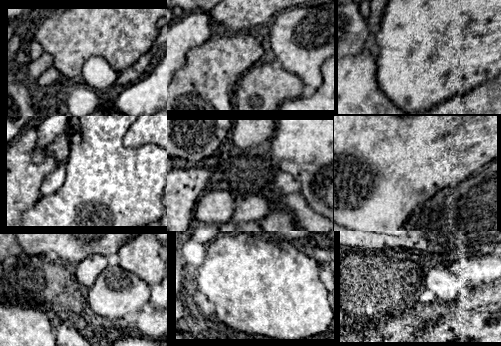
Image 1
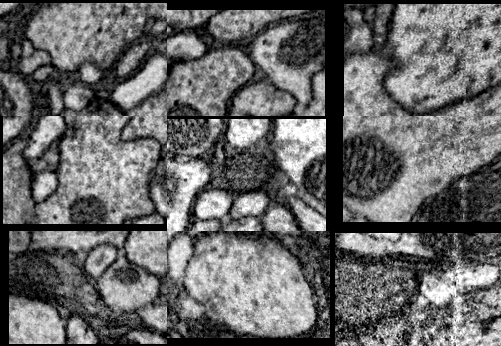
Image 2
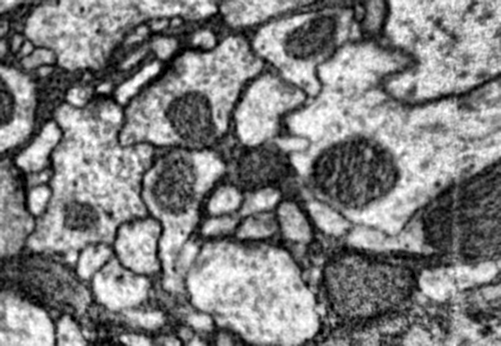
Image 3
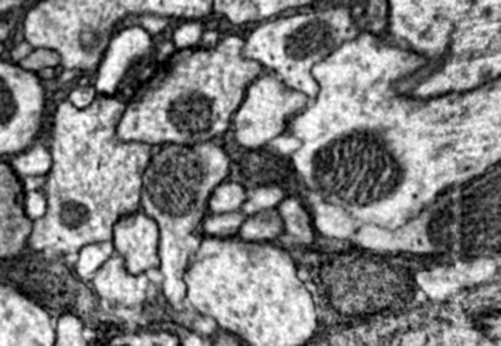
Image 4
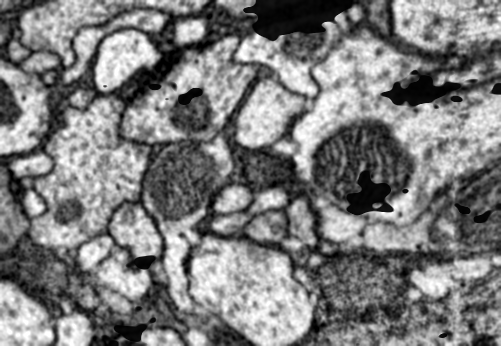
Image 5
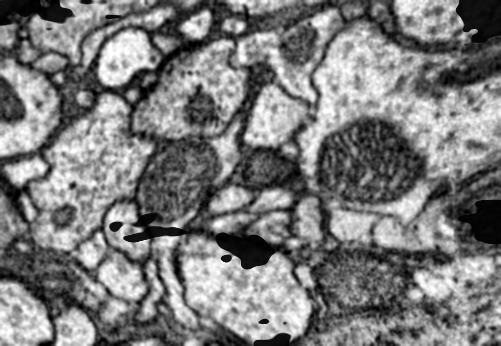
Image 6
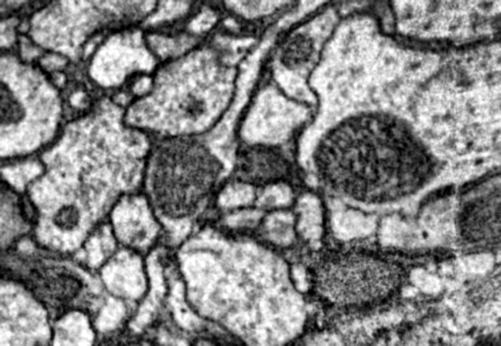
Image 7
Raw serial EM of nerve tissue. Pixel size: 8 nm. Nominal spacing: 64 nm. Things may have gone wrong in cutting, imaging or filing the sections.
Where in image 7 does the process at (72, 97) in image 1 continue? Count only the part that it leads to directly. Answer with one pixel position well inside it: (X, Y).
(80, 101)

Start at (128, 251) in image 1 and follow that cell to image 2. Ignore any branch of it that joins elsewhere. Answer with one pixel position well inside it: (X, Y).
(148, 244)

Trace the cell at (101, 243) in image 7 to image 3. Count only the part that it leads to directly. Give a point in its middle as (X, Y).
(92, 258)

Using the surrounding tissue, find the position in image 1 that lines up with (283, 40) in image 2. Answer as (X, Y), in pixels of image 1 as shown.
(293, 25)

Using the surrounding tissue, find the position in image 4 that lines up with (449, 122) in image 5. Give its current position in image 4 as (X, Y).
(450, 125)

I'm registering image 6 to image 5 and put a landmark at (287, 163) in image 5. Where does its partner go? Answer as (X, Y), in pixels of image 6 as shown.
(291, 164)

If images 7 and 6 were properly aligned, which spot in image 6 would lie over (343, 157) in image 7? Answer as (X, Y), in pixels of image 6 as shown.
(345, 159)

